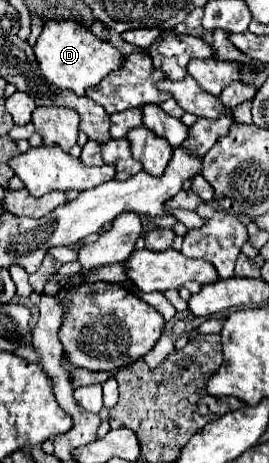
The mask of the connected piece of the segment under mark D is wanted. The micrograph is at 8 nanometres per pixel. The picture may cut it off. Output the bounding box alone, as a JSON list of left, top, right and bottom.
[34,20,124,96]

